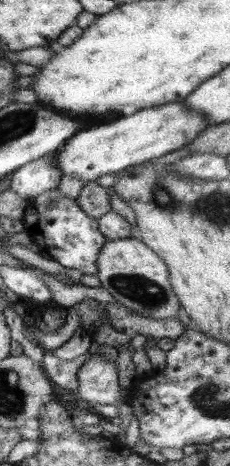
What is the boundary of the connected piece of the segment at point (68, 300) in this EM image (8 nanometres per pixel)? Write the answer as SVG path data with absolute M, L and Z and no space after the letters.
M42 271L42 275L52 291L52 300L63 308L68 309L89 298L95 299L99 303L112 303L112 305L118 303L118 300L114 299L114 296L104 287L86 287L83 284L64 285L56 279L55 275L46 273L46 271Z

